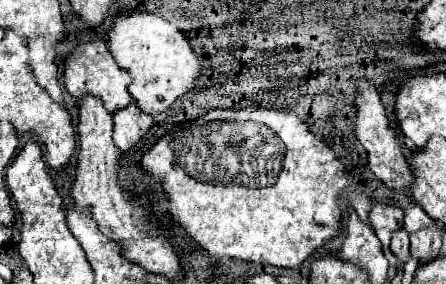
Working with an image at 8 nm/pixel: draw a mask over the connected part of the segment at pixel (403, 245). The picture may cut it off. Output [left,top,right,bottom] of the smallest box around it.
[390,230,410,268]

